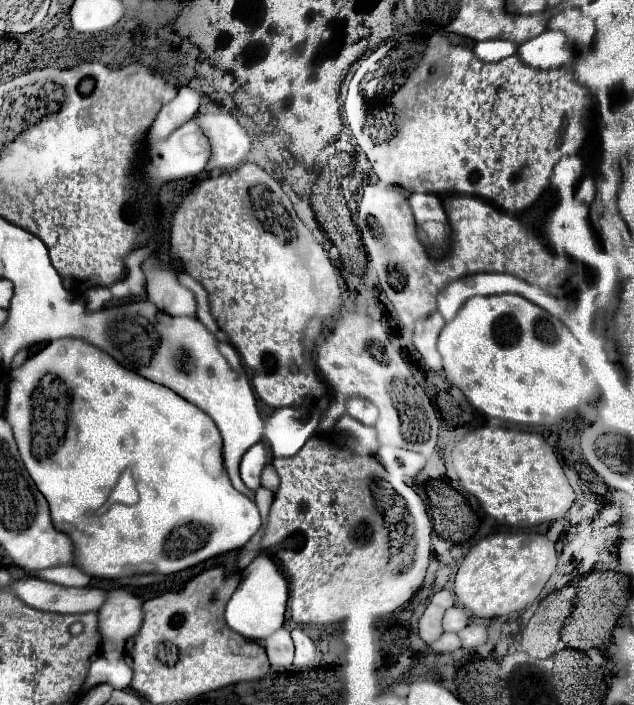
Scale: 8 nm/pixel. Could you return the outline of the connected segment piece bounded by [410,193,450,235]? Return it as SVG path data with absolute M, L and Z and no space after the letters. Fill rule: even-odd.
M412 193L410 195L410 205L416 217L416 223L424 223L424 221L438 221L446 227L448 235L450 235L450 225L448 225L448 217L442 209L442 203L436 195L430 193Z

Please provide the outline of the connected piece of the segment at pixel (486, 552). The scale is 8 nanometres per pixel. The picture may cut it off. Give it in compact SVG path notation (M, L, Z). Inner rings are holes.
M496 531L480 539L468 555L462 559L454 579L454 595L458 603L474 617L502 617L516 611L524 611L530 605L556 571L554 543L540 533L522 531Z

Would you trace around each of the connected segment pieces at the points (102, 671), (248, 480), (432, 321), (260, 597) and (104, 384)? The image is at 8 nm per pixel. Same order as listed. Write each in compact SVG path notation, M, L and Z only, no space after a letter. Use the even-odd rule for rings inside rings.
M98 657L88 669L84 687L92 689L94 685L110 683L114 689L124 689L130 687L130 681L132 681L132 669L126 665L124 659Z
M256 443L242 457L243 482L250 491L256 491L260 487L260 473L264 465L268 463L268 451L262 443Z
M432 313L426 319L420 319L414 329L414 347L418 349L420 355L430 355L438 353L436 351L436 339L444 327L444 317L440 313Z
M260 553L244 569L242 581L226 605L226 623L242 637L262 641L268 635L272 635L272 631L278 631L282 627L286 599L288 599L288 581L284 579L278 565L266 553Z
M58 339L58 341L48 343L40 353L30 357L24 365L20 365L18 369L12 369L8 383L10 383L8 385L8 403L4 407L2 417L12 425L20 457L26 465L30 477L34 479L36 487L40 489L40 493L50 503L54 527L60 529L62 533L66 533L74 541L76 565L80 565L82 571L88 573L90 577L118 579L118 577L144 575L144 573L174 575L174 573L180 573L192 565L198 565L198 563L202 563L214 555L244 547L250 541L250 537L260 529L260 513L258 513L254 499L250 499L244 493L236 493L232 483L228 479L222 479L224 465L222 465L220 431L218 431L216 423L202 409L198 409L196 405L192 405L184 397L176 395L174 391L170 391L170 389L166 389L154 381L148 381L144 377L138 377L134 371L120 367L108 353L104 353L104 351L92 347L90 343L84 343L80 339ZM124 469L132 471L132 477L136 481L136 489L140 493L140 501L136 505L114 505L104 515L94 515L94 511L106 503L112 487L116 485L116 481Z

